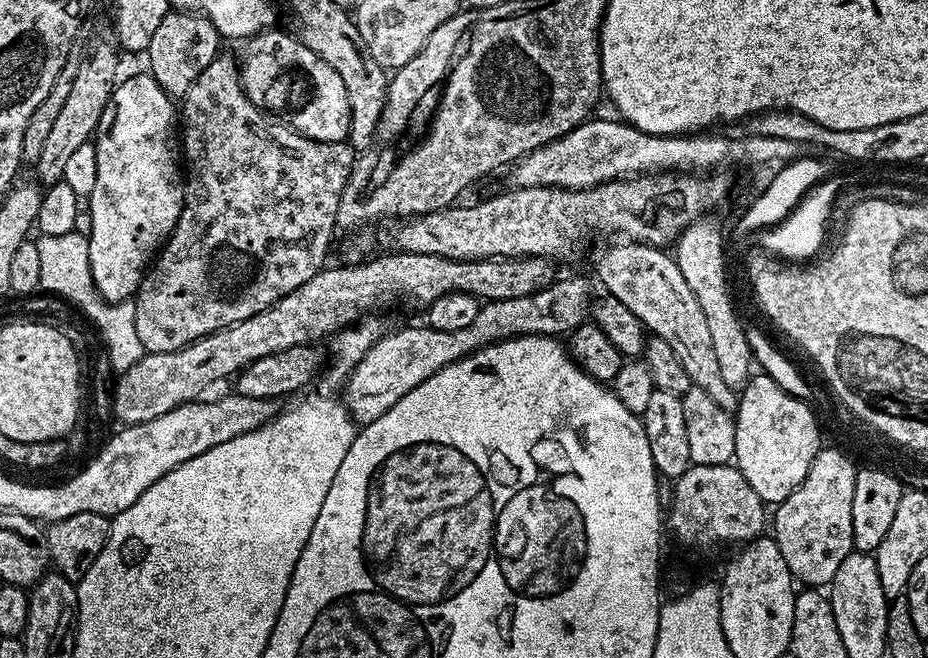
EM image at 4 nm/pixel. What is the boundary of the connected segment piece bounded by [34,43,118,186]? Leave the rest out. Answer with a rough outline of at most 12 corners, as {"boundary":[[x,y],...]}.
{"boundary":[[117,49],[81,55],[70,94],[34,165],[41,185],[93,139],[118,80]]}

